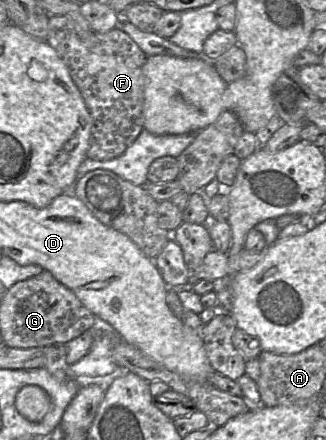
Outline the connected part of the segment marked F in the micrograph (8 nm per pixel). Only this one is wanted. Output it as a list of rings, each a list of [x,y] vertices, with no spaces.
[[[66,16],[48,18],[47,43],[55,49],[78,87],[91,116],[87,158],[106,161],[116,158],[133,144],[143,127],[142,68],[148,56],[121,28],[81,39]]]

